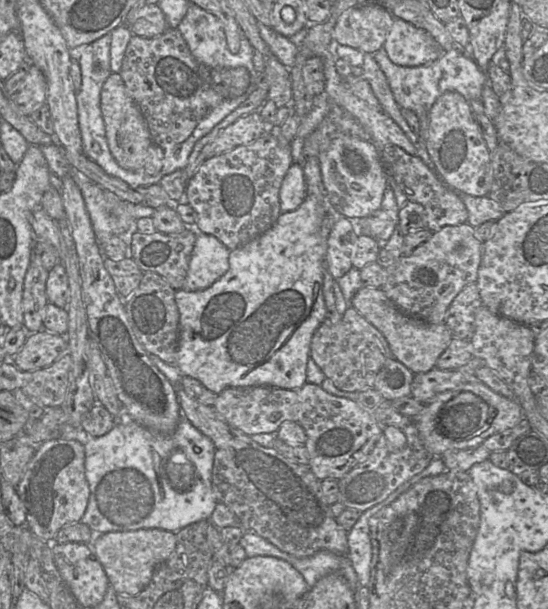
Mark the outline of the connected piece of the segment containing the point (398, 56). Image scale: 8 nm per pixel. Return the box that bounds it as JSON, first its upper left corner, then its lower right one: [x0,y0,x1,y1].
[383,19,444,66]

